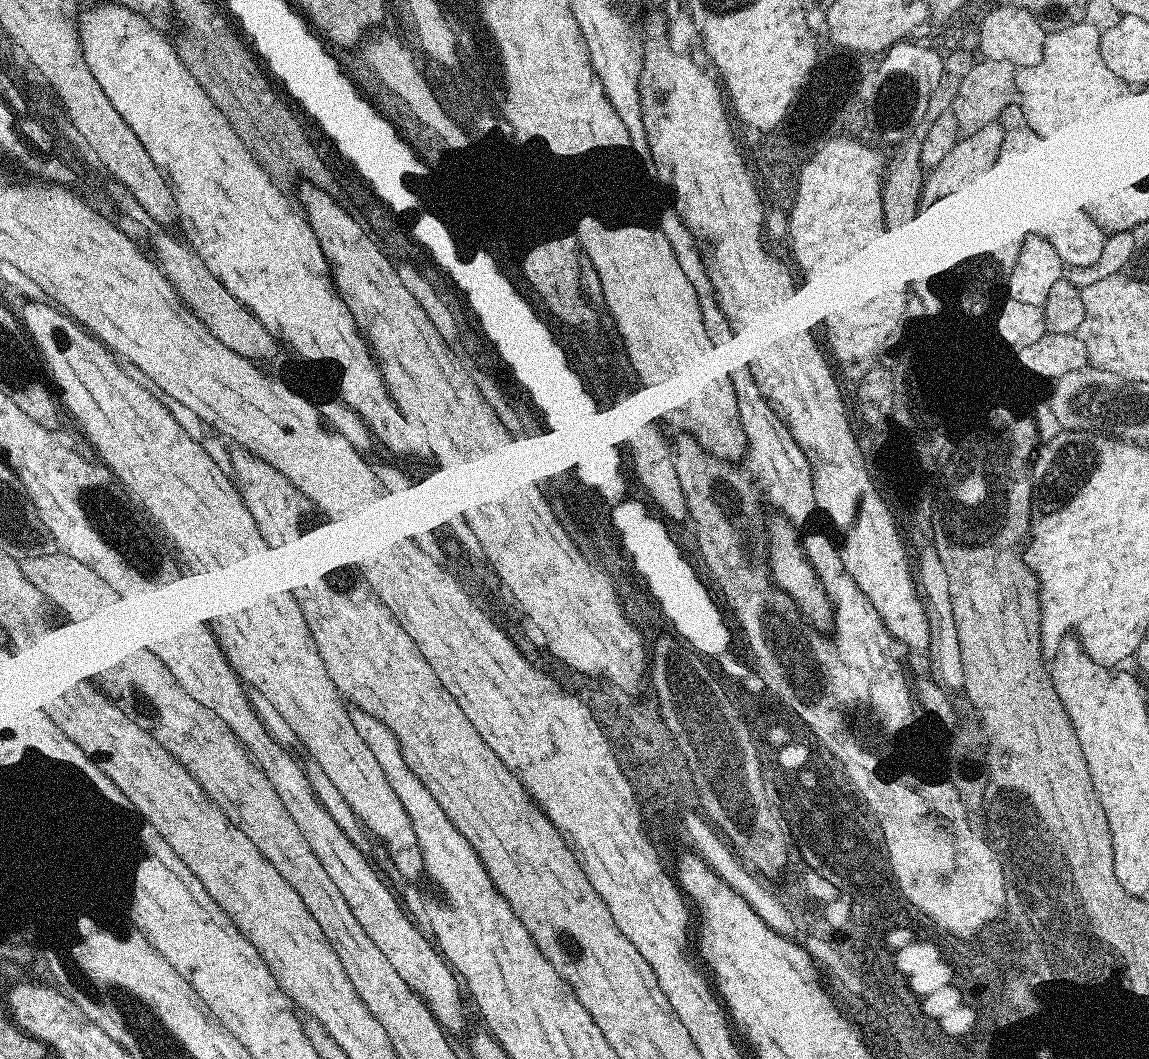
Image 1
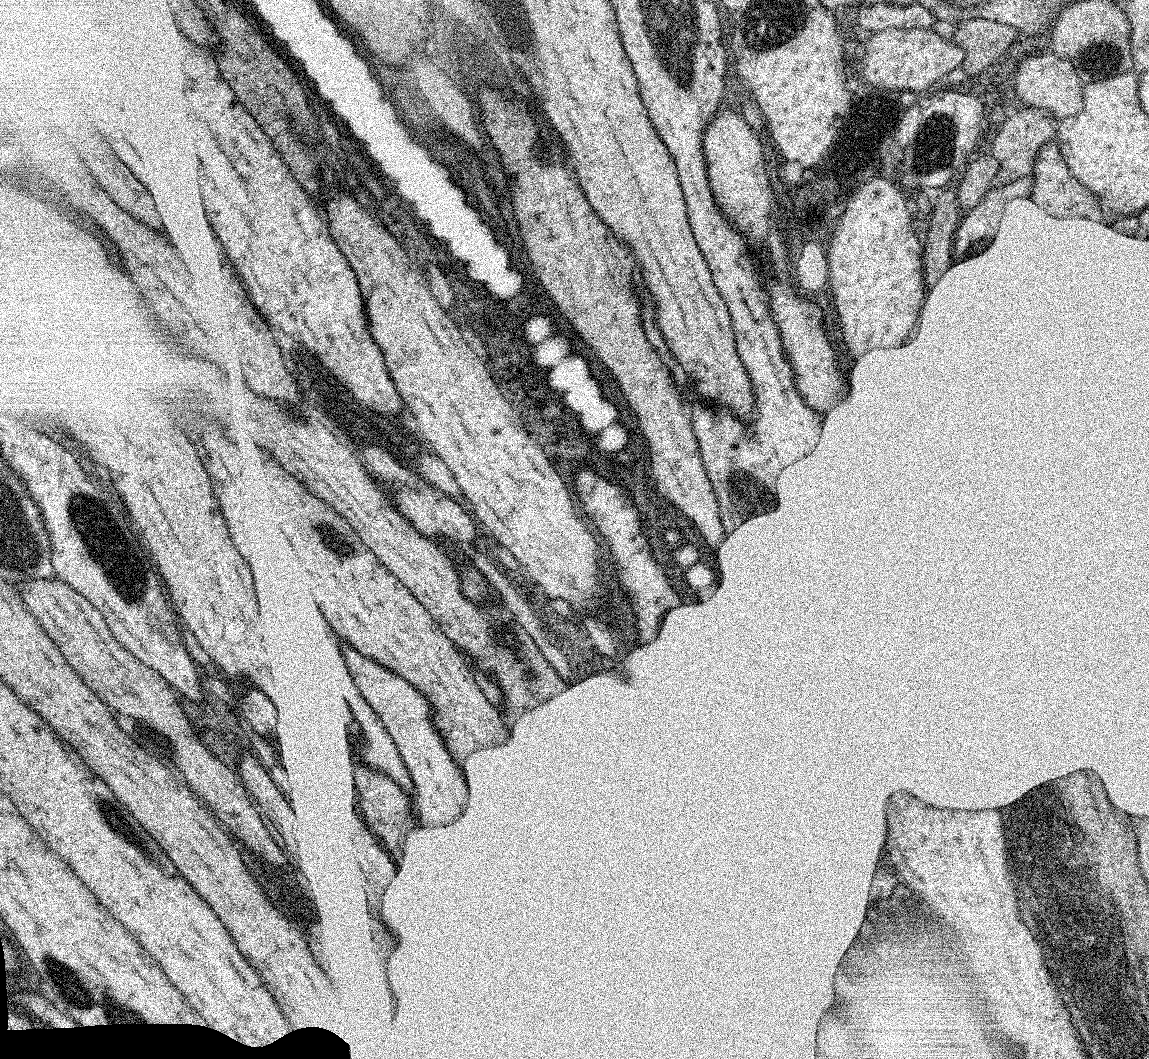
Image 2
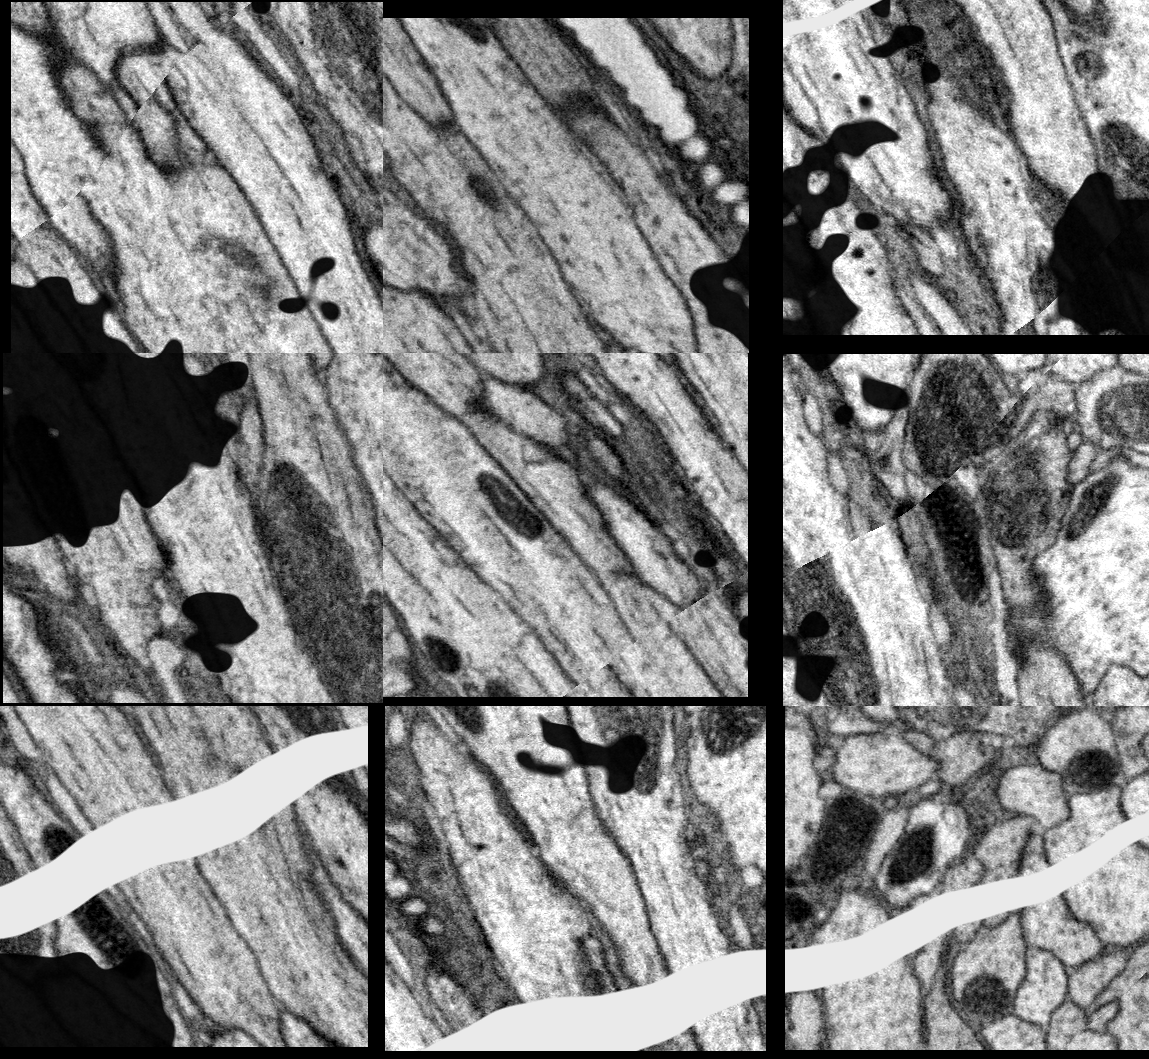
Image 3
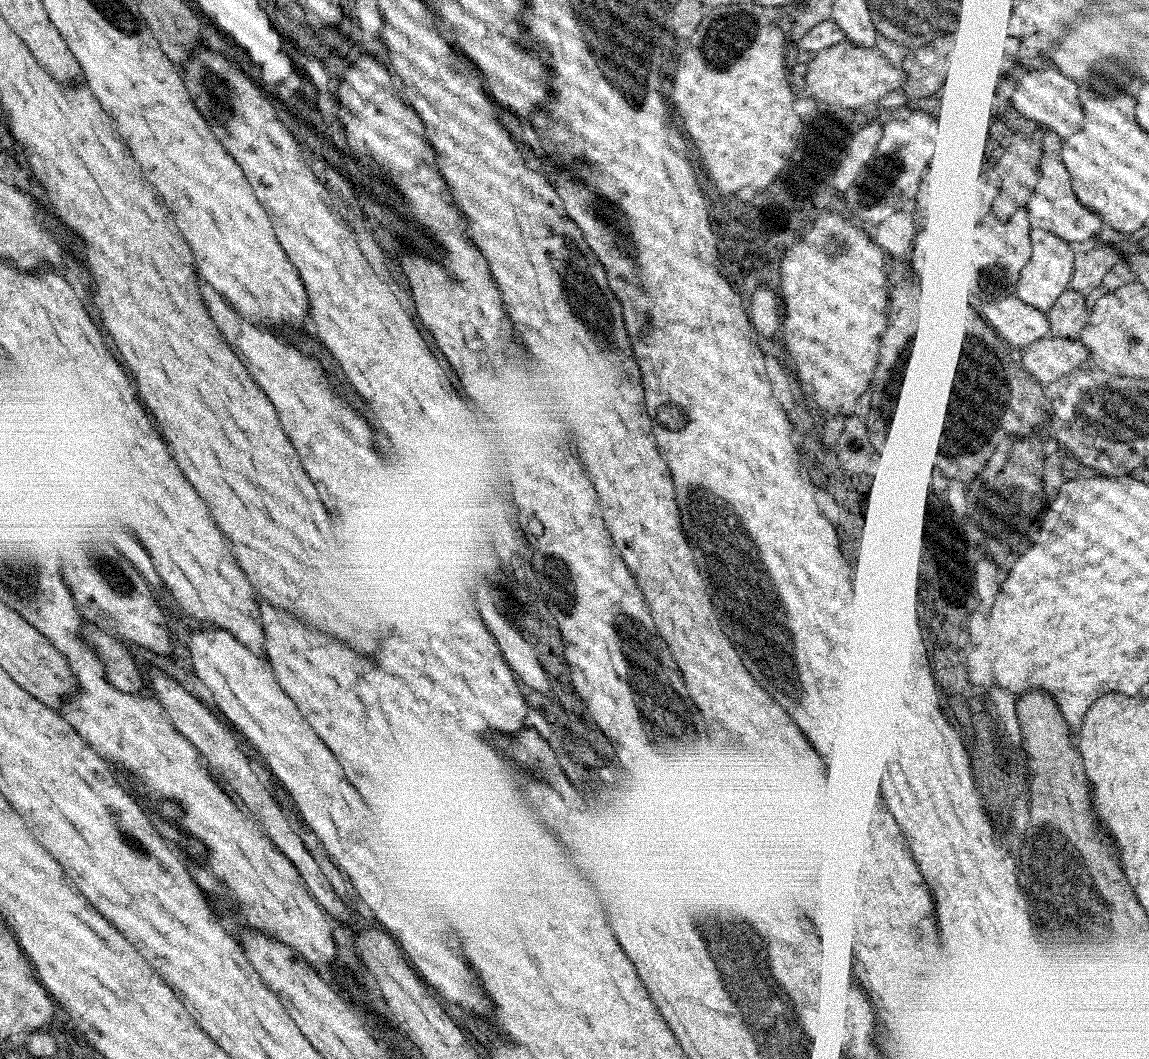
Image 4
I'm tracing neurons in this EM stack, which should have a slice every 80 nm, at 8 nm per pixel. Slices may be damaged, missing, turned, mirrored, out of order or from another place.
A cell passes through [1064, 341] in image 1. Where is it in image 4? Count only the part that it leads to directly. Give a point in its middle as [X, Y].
[1053, 357]

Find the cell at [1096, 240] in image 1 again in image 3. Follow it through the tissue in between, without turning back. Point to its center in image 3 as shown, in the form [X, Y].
[1047, 922]

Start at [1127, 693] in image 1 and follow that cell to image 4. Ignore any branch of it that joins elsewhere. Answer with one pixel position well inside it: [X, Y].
[1140, 791]

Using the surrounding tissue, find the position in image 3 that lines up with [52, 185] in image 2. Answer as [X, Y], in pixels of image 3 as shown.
[414, 183]

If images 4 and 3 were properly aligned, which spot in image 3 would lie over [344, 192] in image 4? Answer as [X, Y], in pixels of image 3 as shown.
[725, 218]

